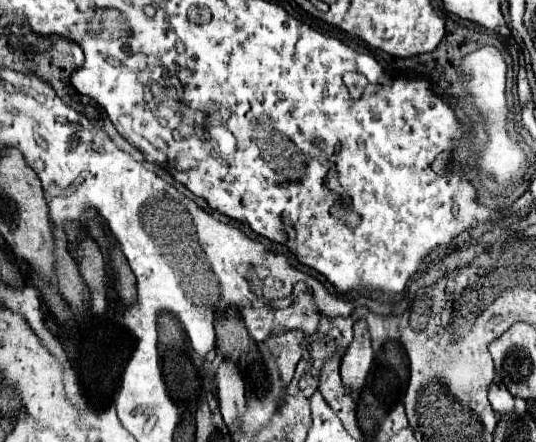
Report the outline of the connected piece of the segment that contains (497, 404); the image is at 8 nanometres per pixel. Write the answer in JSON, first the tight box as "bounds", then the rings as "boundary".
{"bounds":[488,384,514,414],"boundary":[[[492,384],[488,390],[488,400],[498,414],[508,414],[514,410],[514,396],[504,388],[504,384]]]}

